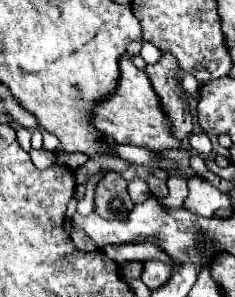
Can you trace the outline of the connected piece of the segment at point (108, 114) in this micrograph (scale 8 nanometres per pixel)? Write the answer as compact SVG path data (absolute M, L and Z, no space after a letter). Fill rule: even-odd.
M123 55L119 61L121 77L117 91L101 101L101 105L95 109L95 127L113 143L127 143L127 145L139 145L149 147L153 151L165 151L165 149L183 149L181 141L171 135L171 123L167 123L167 115L163 115L163 107L159 107L159 97L155 95L147 73L137 69L131 61L131 57Z

